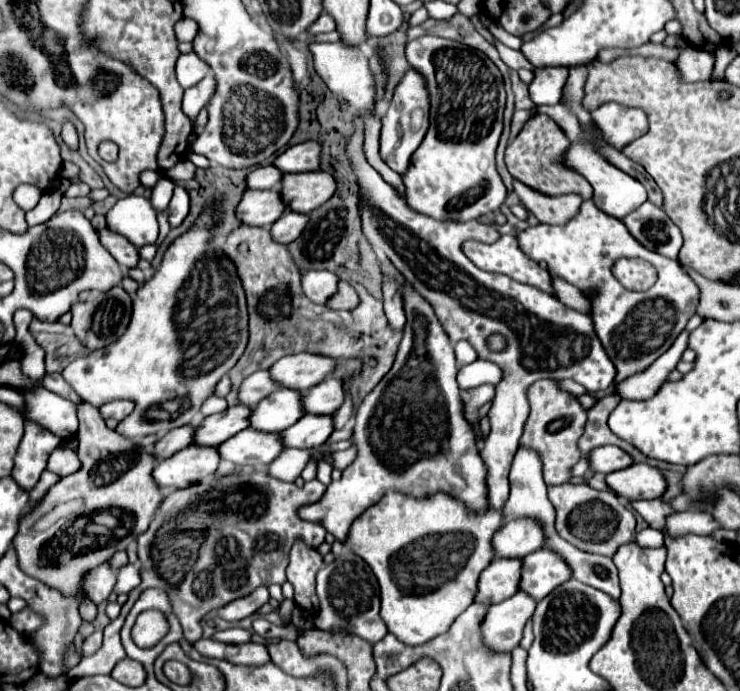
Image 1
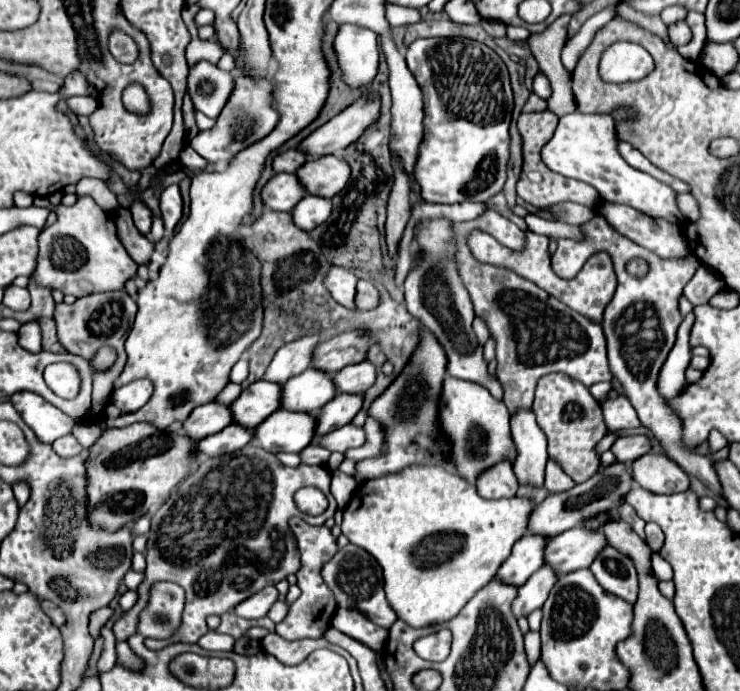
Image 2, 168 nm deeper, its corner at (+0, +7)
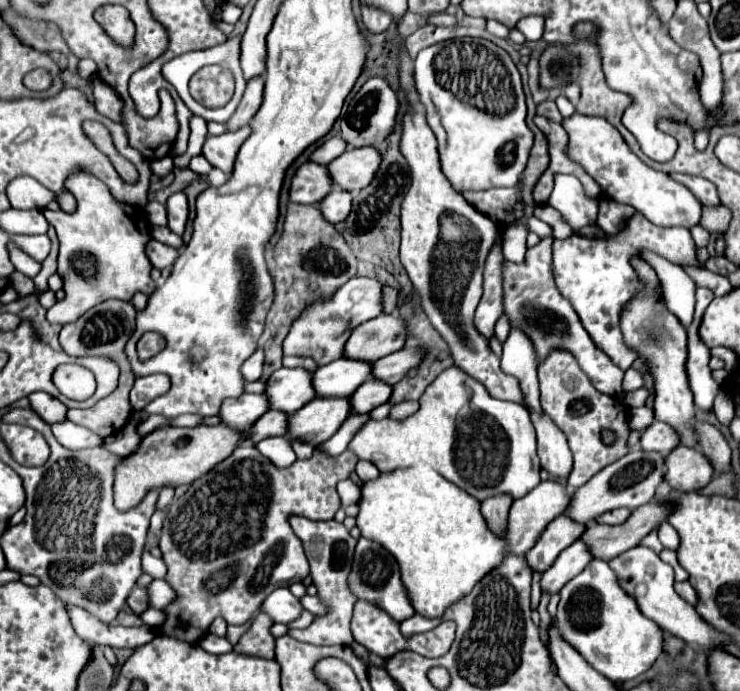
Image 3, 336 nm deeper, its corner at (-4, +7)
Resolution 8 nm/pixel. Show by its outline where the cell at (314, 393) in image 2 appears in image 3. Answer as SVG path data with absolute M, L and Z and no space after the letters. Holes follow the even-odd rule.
M340 358L314 372L314 388L318 396L350 396L372 376L372 362Z

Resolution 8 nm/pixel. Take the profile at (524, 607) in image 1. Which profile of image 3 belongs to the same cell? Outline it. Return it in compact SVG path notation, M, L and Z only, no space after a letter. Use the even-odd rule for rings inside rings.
M576 540L572 546L568 546L558 558L556 562L542 574L542 588L548 590L550 594L560 592L560 588L574 578L576 574L580 574L590 562L594 560L594 554L590 552L590 548L586 546L586 542Z

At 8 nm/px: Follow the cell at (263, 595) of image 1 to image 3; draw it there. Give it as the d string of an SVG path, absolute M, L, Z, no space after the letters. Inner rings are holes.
M276 588L262 604L262 612L266 612L274 622L290 624L304 612L300 600L290 592L290 588Z

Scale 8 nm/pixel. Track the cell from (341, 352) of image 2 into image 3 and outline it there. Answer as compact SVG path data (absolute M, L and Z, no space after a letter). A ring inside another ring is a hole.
M380 314L352 330L346 342L346 356L366 362L376 362L382 356L398 352L408 340L408 330L402 318Z

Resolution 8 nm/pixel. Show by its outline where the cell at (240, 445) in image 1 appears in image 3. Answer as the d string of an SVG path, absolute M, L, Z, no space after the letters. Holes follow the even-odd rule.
M318 396L300 408L288 420L288 434L302 442L318 446L332 438L342 422L352 414L350 398Z

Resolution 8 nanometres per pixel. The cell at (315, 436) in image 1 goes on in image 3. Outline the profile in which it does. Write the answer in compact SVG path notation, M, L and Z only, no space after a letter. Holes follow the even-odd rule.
M370 378L350 396L352 410L356 414L368 414L376 406L388 402L390 396L392 396L392 386L390 384L382 382L380 378Z

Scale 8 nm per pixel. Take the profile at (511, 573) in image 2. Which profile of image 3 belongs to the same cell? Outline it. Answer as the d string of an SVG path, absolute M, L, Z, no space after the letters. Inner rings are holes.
M566 514L552 520L538 538L538 542L534 544L534 548L526 554L530 568L546 572L548 566L556 560L556 556L572 542L576 542L586 532L586 528L588 528L586 524L578 524Z

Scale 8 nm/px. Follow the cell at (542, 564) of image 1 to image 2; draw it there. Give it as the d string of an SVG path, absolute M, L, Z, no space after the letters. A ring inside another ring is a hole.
M572 528L548 540L544 548L544 562L558 576L562 576L580 568L588 568L604 546L608 546L608 542L602 530L588 532L584 528Z

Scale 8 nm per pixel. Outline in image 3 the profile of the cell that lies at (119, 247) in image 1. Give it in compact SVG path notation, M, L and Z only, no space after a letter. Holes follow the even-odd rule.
M152 240L148 244L146 254L148 254L150 262L154 264L154 268L158 268L158 270L164 270L164 268L172 266L176 262L176 258L178 258L178 250L176 248L166 246L166 244L158 242L158 240Z

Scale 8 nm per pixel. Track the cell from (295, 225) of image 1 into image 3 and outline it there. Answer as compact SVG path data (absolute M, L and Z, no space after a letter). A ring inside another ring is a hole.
M338 186L318 204L324 218L332 224L336 222L342 222L348 218L350 214L350 206L352 206L352 194L346 192L346 190L340 190Z

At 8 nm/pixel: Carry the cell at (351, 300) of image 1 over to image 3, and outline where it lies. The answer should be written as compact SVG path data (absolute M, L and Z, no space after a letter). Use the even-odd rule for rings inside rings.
M384 286L384 312L386 314L394 314L396 308L398 308L398 290L390 288L390 286Z

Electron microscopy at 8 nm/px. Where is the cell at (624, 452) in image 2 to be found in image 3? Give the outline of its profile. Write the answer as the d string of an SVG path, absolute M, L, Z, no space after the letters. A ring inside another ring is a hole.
M654 422L642 432L642 450L658 450L658 452L670 452L680 444L678 432L666 424L666 422Z

